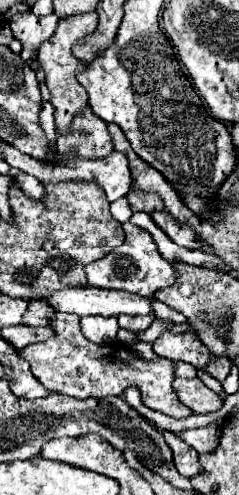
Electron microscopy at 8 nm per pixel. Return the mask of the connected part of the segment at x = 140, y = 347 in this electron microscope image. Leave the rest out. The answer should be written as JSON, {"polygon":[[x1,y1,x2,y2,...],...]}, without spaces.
{"polygon":[[137,342,137,344,133,346,133,352,135,352,137,356,145,358,145,360,159,360,159,358,161,358,161,356,155,354,153,342]]}

